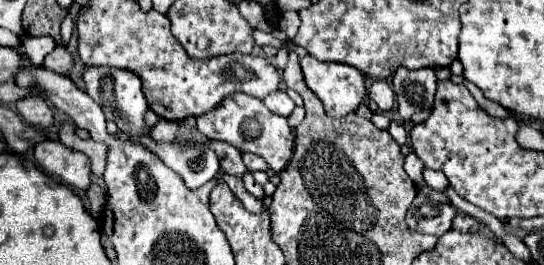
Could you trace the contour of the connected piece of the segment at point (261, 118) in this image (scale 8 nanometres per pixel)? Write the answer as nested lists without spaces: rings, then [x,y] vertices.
[[[246,93],[228,95],[218,107],[208,111],[206,115],[196,117],[196,127],[208,139],[226,141],[242,153],[250,151],[254,155],[260,155],[276,173],[288,165],[294,153],[294,133],[288,127],[286,119],[280,115],[272,115],[272,111],[268,111],[260,99]]]

